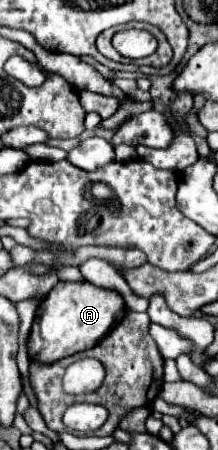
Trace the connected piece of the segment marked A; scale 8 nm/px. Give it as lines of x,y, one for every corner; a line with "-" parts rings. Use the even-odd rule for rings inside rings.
58,281
58,285
44,297
36,313
28,339
28,355
30,359
42,359
42,363
52,363
66,355
86,351
94,347
100,339
104,339
108,331
124,319
124,311
126,303
122,295
114,289
96,287
88,281

